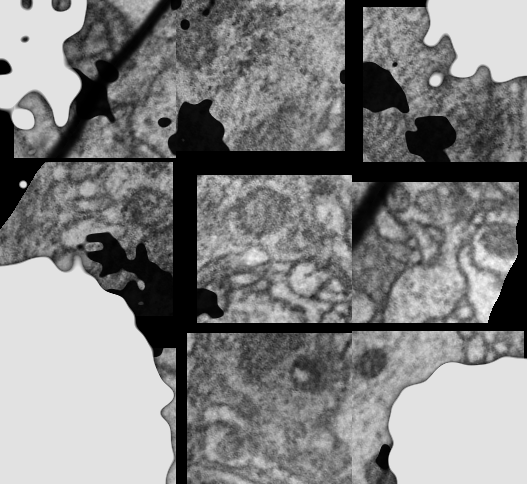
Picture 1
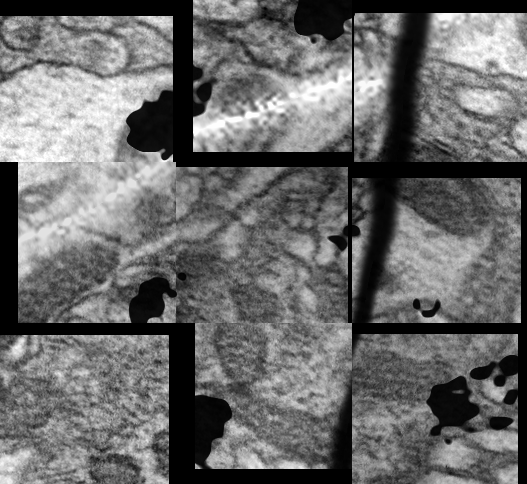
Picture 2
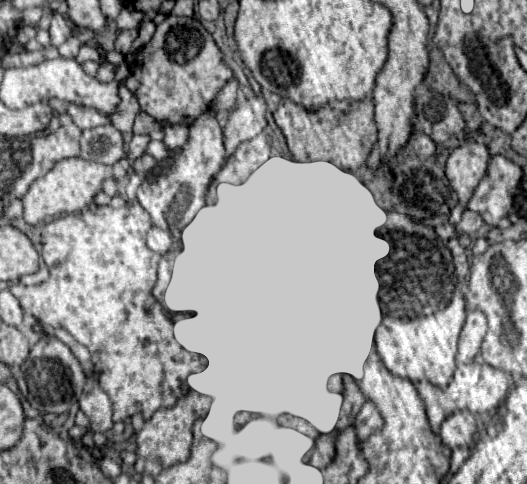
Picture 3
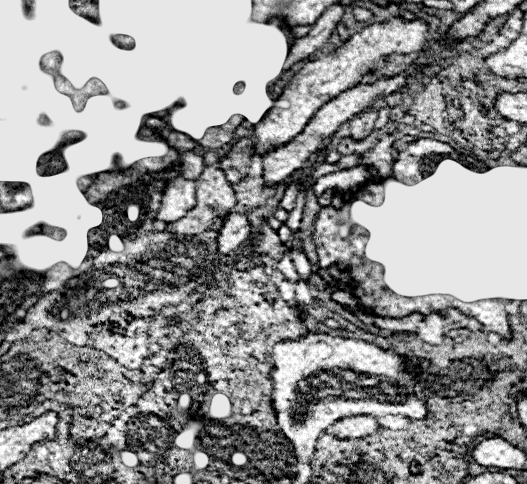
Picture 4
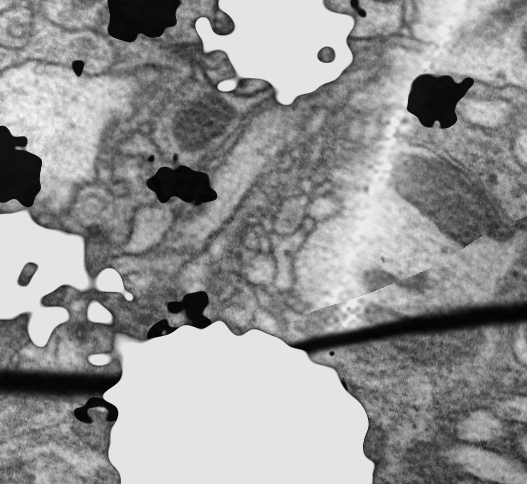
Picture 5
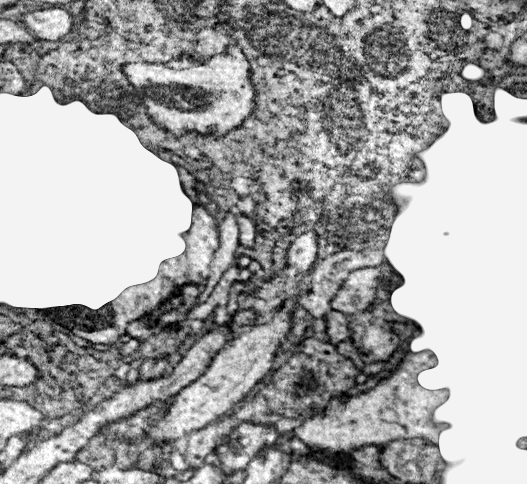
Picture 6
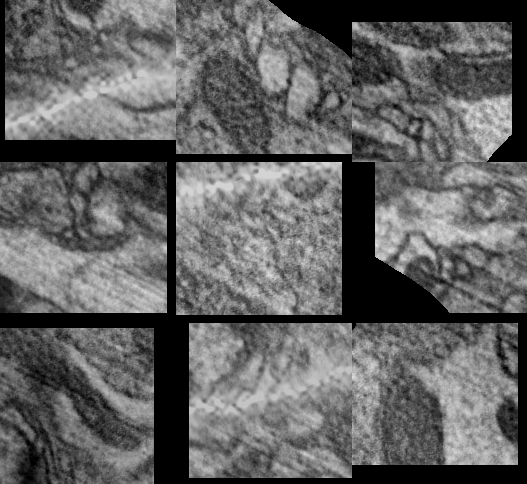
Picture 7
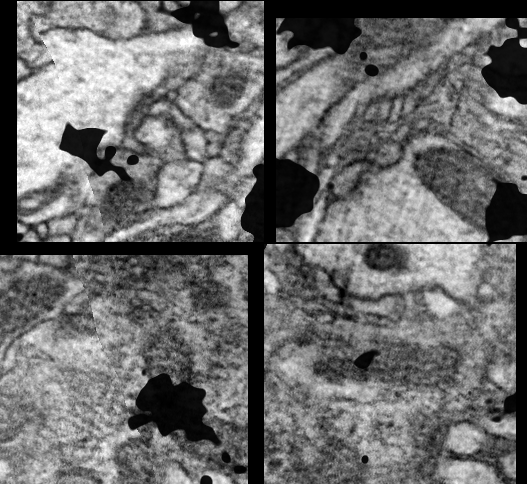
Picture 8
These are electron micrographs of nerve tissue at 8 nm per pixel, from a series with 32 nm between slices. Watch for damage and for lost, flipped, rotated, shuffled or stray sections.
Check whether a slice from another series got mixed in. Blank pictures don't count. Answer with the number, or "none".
3

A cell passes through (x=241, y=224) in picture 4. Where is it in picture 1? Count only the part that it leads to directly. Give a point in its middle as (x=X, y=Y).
(x=330, y=217)

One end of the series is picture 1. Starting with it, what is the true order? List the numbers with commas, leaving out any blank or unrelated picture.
1, 5, 2, 8, 6, 7, 4

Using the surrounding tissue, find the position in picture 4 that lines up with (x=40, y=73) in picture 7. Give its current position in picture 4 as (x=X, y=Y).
(x=412, y=81)

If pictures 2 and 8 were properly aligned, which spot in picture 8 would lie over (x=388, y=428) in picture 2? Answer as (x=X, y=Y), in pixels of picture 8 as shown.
(x=397, y=413)

